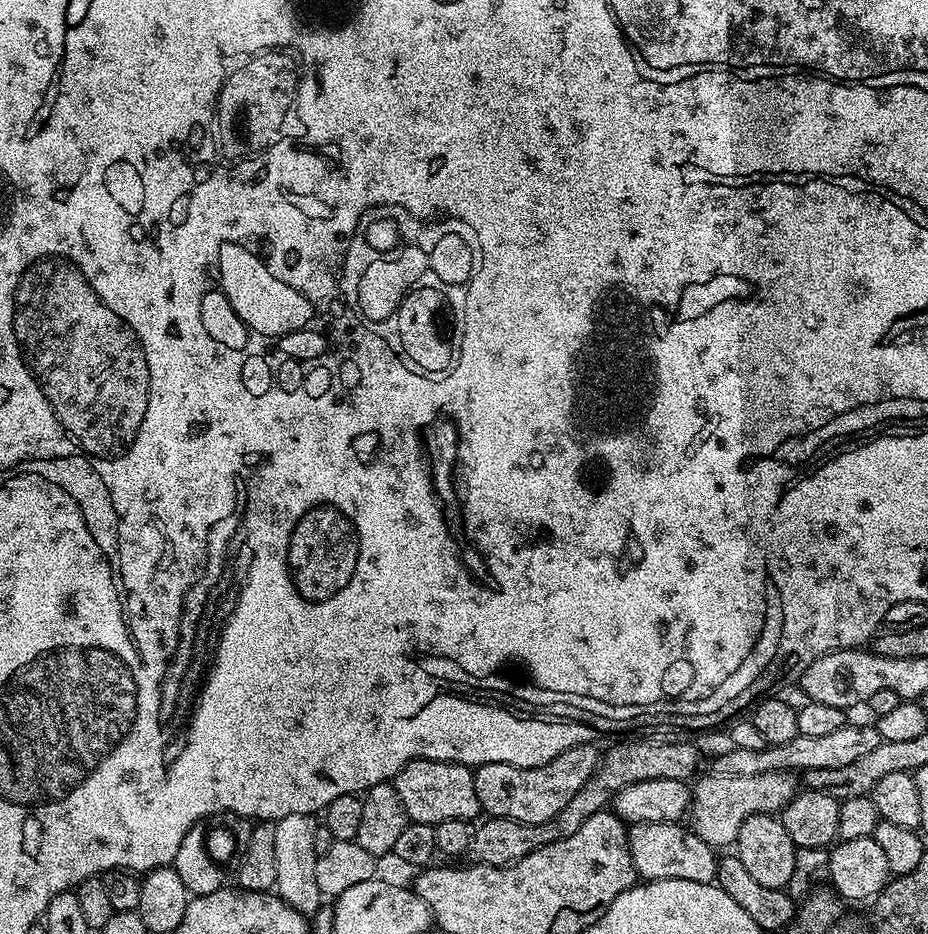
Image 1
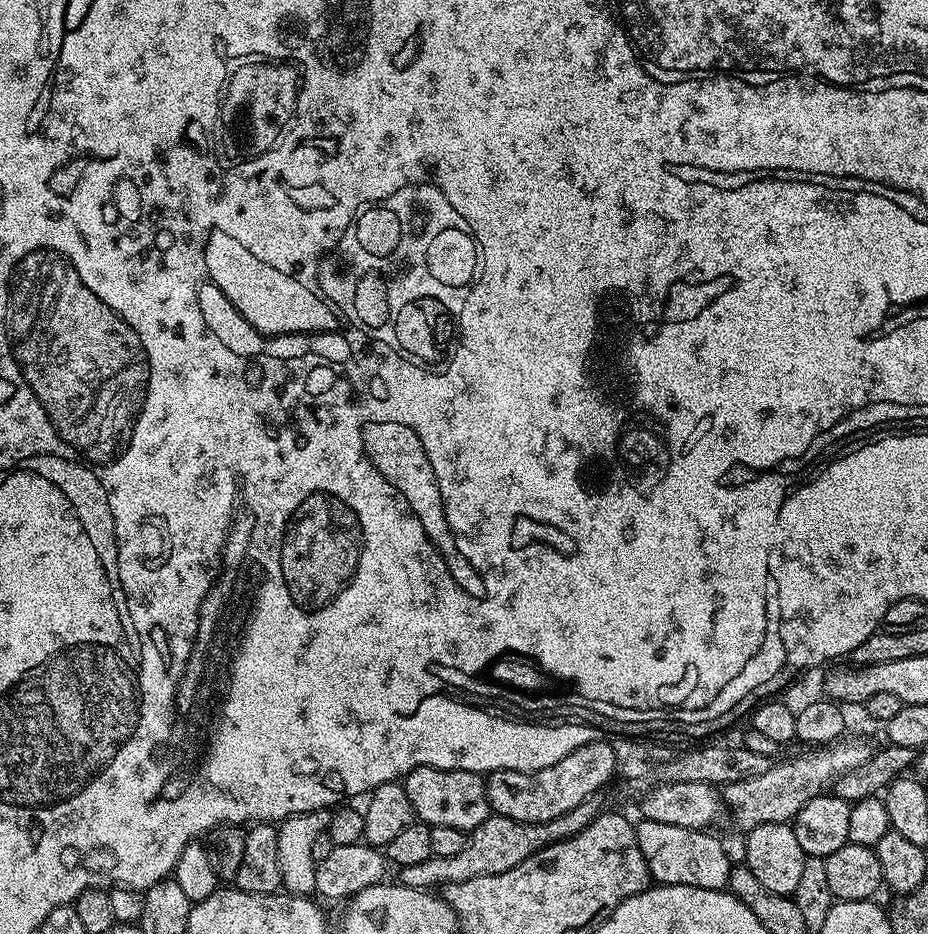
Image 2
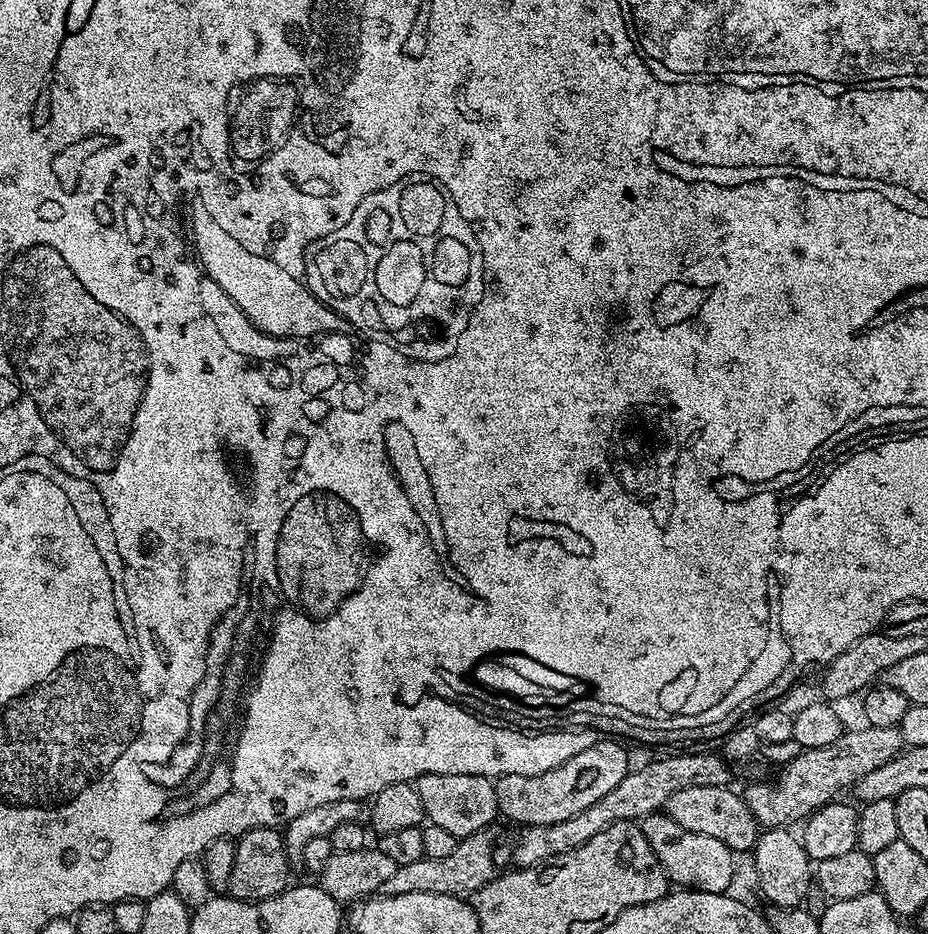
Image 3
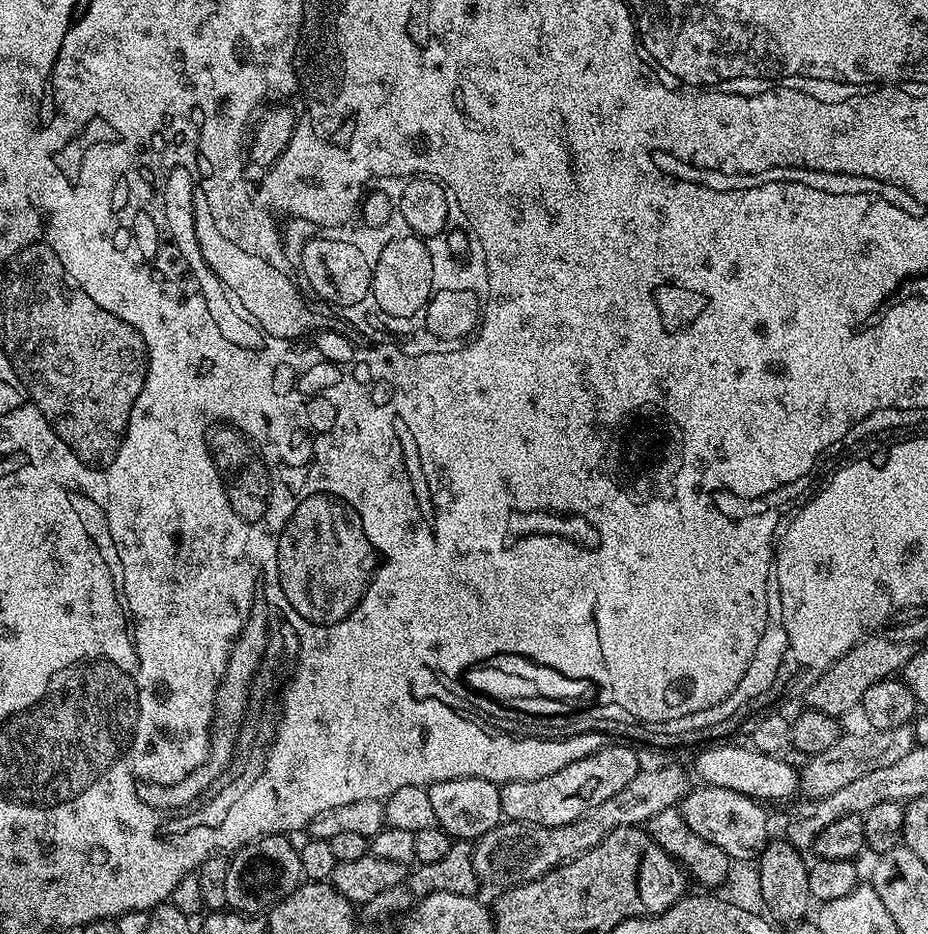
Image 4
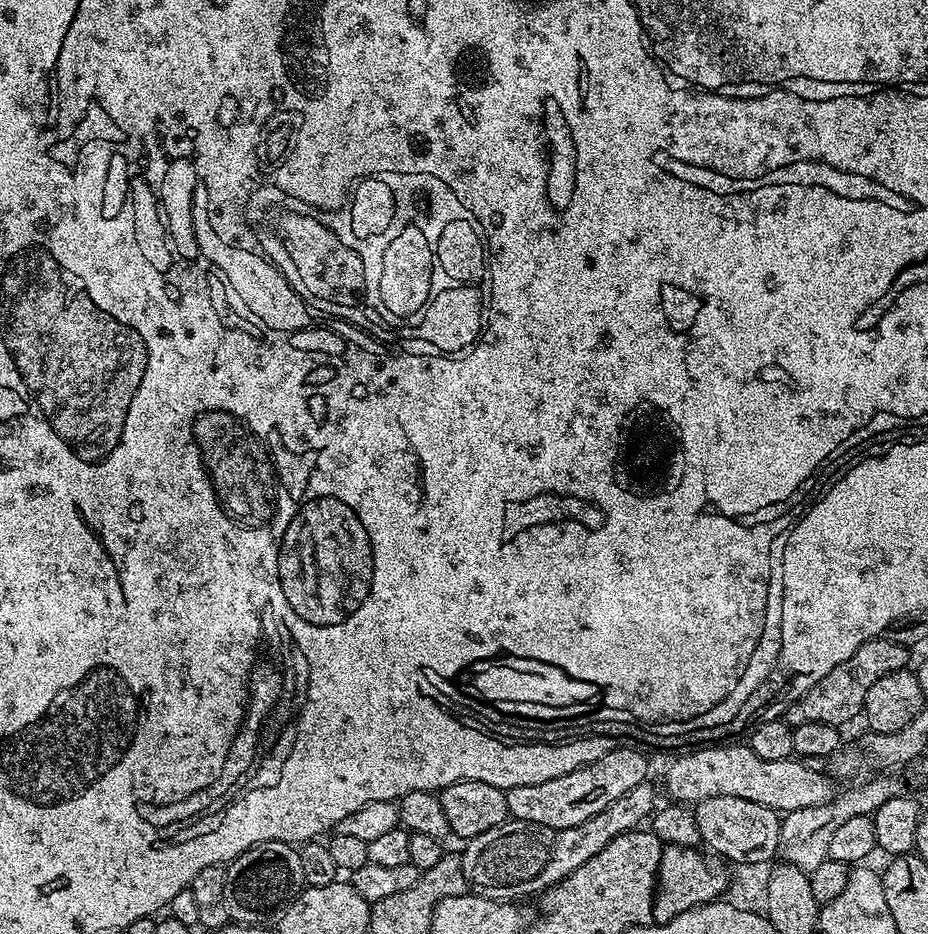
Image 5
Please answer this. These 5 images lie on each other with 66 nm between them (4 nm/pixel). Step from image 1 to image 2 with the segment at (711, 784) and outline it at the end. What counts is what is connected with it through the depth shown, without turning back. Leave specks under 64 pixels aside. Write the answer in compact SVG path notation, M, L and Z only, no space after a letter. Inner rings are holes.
M841 738L833 744L823 745L819 750L808 750L805 756L792 756L789 760L773 763L766 774L758 778L746 778L742 782L723 785L722 800L736 815L744 830L751 830L763 824L787 824L795 820L798 810L810 802L810 798L823 796L842 774L858 770L862 762L872 757L874 748L864 740Z

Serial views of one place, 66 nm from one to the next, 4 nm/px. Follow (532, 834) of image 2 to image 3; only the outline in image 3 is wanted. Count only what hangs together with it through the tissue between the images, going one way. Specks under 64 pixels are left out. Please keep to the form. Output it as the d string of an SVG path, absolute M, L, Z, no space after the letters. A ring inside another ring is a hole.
M493 827L483 828L472 835L463 837L449 857L430 859L424 857L417 862L399 864L394 874L384 883L383 889L390 894L406 892L450 893L468 896L474 894L482 885L486 885L497 875L494 862L496 834Z

